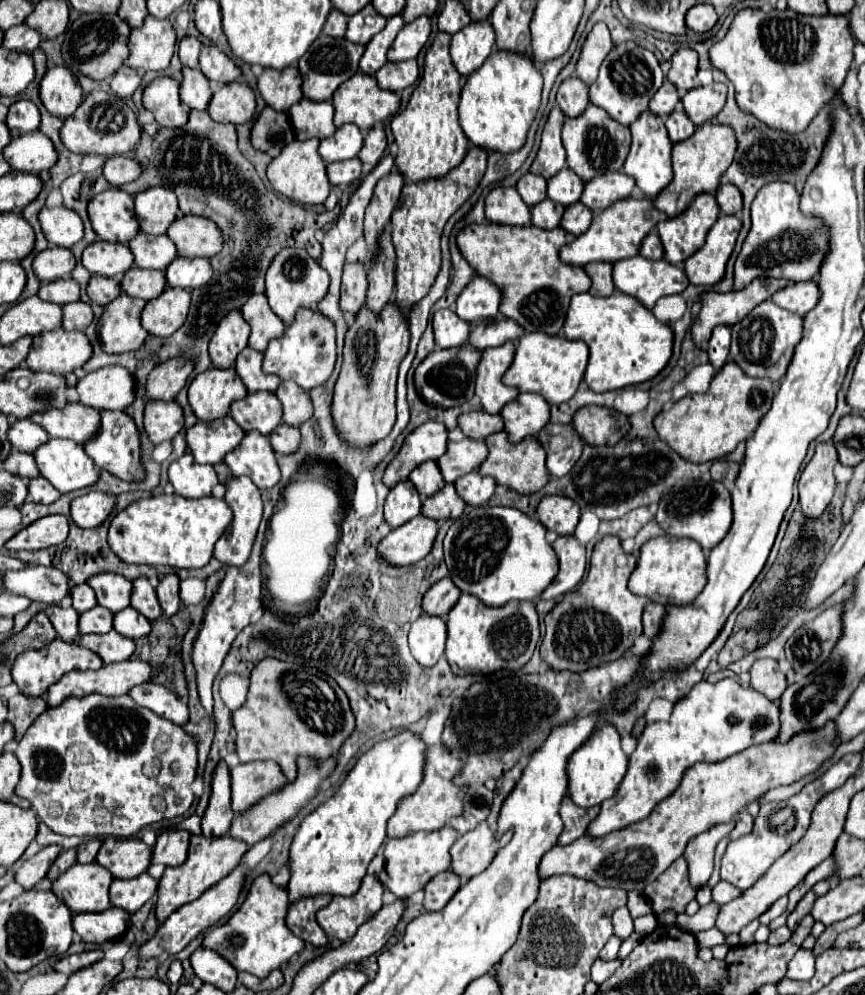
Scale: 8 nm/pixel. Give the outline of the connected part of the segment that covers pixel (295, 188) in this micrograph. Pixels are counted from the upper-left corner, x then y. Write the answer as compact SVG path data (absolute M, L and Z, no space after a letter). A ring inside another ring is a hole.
M310 138L304 142L294 140L288 146L284 146L280 156L276 156L270 162L268 180L278 194L282 194L298 204L322 204L328 198L330 182L326 176L326 162L318 154L318 144L320 144L320 140L316 140L316 138Z

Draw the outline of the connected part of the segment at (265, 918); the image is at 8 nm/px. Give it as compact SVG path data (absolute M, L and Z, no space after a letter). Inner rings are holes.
M264 872L254 878L246 900L230 916L230 920L218 928L212 928L206 936L202 946L216 950L224 956L236 970L250 972L258 978L266 978L270 970L280 968L282 962L288 962L292 954L298 954L304 948L304 940L296 938L286 926L286 908L288 908L288 890L276 886L270 876Z

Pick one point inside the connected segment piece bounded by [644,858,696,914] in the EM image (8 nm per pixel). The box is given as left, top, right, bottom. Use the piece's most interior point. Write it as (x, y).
(672, 890)

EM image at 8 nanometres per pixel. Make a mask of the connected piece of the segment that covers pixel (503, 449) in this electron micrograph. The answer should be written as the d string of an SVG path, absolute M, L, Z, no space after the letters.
M496 432L486 438L486 446L488 446L488 458L478 468L478 472L482 476L492 476L492 478L496 478L498 484L508 486L520 494L532 494L550 480L548 470L544 466L546 452L536 438L524 438L524 442L512 444L512 442L508 442L506 432Z

